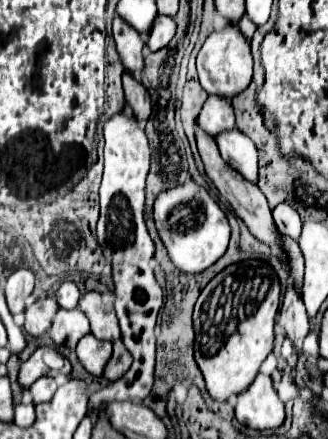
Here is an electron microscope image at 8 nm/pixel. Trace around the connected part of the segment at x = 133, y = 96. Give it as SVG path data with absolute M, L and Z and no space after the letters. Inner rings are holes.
M123 73L123 89L125 89L125 101L129 101L133 113L137 113L139 121L147 121L151 115L151 101L145 85L133 77L133 73Z

